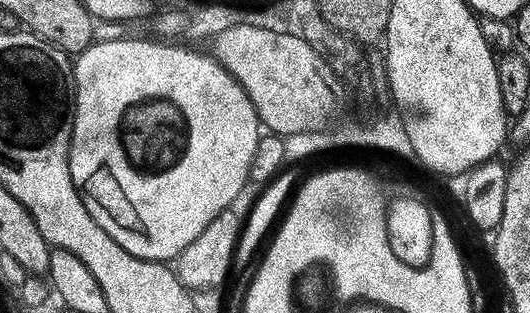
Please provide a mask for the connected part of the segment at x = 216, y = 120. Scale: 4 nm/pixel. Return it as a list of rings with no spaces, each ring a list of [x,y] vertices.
[[[126,38],[117,41],[96,41],[76,57],[73,64],[73,83],[75,85],[75,115],[73,118],[73,138],[69,141],[69,169],[71,178],[95,222],[131,254],[144,260],[169,262],[176,258],[184,248],[191,246],[199,234],[227,206],[231,206],[235,194],[249,183],[251,158],[255,158],[255,146],[259,139],[257,112],[251,106],[247,94],[226,68],[214,60],[212,55],[192,52],[180,48],[177,42],[162,42],[157,38]]]

